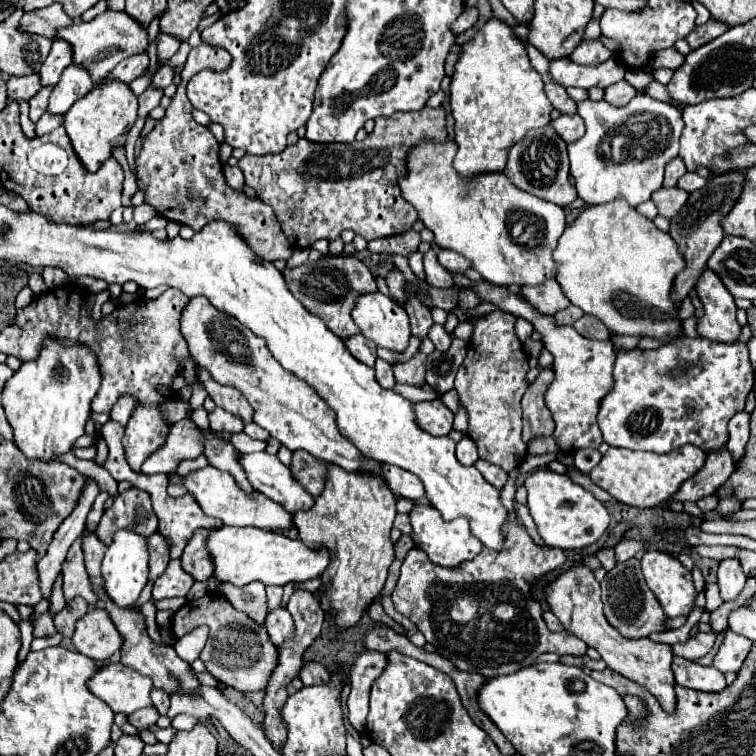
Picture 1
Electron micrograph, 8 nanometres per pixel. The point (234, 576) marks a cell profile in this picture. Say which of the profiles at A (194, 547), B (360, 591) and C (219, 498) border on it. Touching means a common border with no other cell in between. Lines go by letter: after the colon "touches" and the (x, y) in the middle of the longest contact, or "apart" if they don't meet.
A: touches (208, 553)
B: touches (318, 547)
C: touches (247, 526)

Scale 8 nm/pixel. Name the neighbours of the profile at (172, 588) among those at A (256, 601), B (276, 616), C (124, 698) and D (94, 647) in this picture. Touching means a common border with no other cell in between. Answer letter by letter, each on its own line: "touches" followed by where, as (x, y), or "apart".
A: apart
B: apart
C: apart
D: apart

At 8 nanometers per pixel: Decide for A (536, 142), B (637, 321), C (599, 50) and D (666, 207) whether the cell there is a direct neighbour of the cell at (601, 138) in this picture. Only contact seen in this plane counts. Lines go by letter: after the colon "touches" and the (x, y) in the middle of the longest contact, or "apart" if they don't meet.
A: touches (568, 159)
B: touches (612, 201)
C: apart
D: touches (654, 191)

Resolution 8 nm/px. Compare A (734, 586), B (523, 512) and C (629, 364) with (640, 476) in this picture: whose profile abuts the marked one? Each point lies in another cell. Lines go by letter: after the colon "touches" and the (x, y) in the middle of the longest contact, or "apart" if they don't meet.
A: apart
B: apart
C: touches (661, 453)

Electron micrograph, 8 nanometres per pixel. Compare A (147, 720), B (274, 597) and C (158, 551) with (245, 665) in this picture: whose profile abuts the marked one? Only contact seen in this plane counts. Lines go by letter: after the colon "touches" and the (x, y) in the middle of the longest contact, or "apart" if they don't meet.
A: apart
B: apart
C: apart

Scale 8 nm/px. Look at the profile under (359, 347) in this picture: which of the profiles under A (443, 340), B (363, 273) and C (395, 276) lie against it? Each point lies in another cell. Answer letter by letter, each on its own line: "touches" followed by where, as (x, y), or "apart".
A: apart
B: touches (352, 335)
C: apart

